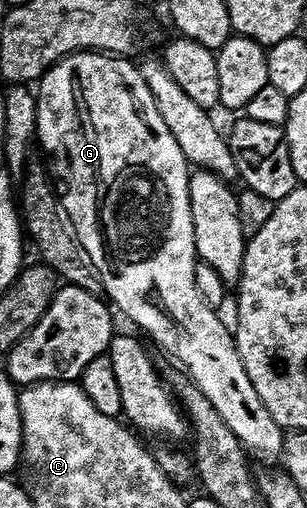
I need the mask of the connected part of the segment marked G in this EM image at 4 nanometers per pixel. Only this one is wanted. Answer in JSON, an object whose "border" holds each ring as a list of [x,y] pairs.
{"border":[[[85,50],[71,52],[68,56],[63,56],[57,64],[52,64],[38,81],[40,89],[37,87],[34,92],[36,98],[35,139],[38,144],[40,140],[45,154],[48,155],[49,161],[47,160],[47,163],[50,165],[50,175],[60,187],[58,192],[60,205],[66,210],[70,222],[74,222],[74,230],[78,230],[78,242],[82,242],[86,254],[90,254],[90,262],[96,268],[96,274],[100,281],[104,283],[104,296],[111,301],[114,308],[114,303],[116,303],[117,309],[115,308],[115,311],[117,313],[119,313],[118,311],[125,312],[142,331],[149,332],[177,360],[175,363],[188,373],[188,377],[196,383],[198,390],[202,390],[202,394],[206,394],[206,398],[210,398],[210,406],[214,406],[214,410],[218,410],[218,414],[222,414],[222,422],[226,422],[226,426],[230,426],[230,430],[253,457],[256,455],[260,460],[272,460],[276,456],[277,459],[284,450],[285,433],[278,426],[278,422],[274,422],[270,410],[266,410],[266,406],[262,406],[262,398],[258,398],[258,390],[254,390],[254,386],[246,374],[246,366],[242,366],[242,358],[236,353],[236,341],[229,325],[227,328],[216,317],[218,315],[217,309],[209,306],[196,289],[194,270],[198,263],[198,257],[194,246],[194,222],[190,214],[190,198],[188,197],[190,175],[188,159],[184,157],[182,150],[178,150],[178,142],[174,142],[174,134],[170,134],[170,130],[166,130],[166,122],[162,122],[162,114],[158,114],[158,106],[154,106],[154,98],[142,78],[139,67],[135,63],[132,65],[132,62],[131,59],[115,54]]]}

